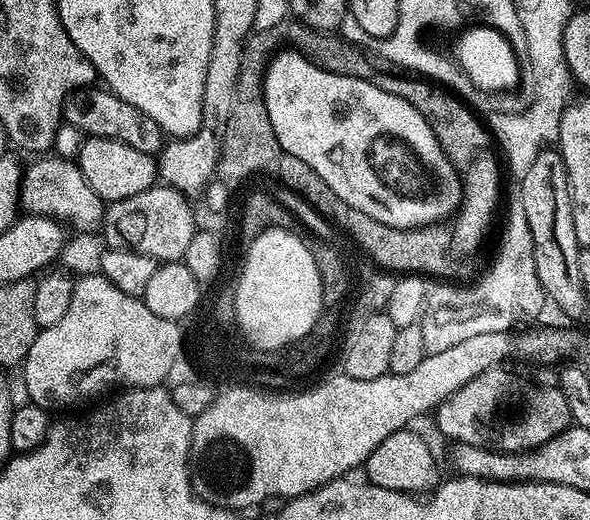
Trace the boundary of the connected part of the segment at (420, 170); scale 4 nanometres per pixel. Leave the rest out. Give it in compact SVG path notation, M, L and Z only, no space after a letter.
M283 47L267 64L263 83L264 103L277 143L284 154L298 157L317 171L337 199L389 227L412 229L418 225L446 222L463 199L460 170L445 155L425 123L421 111L401 95L381 90L372 80L323 70L294 47Z

